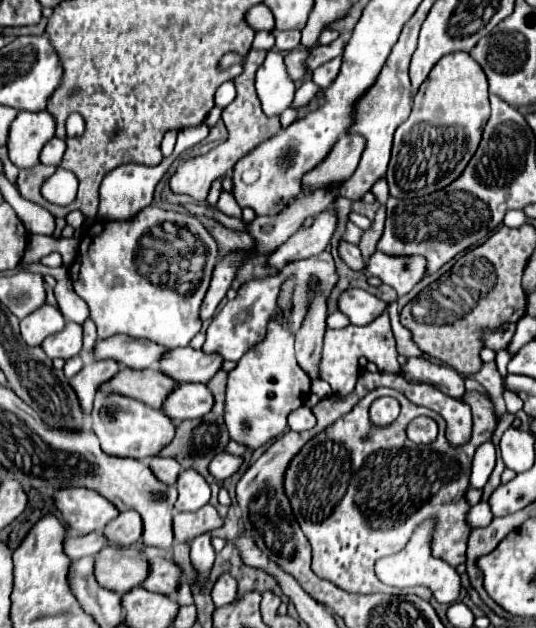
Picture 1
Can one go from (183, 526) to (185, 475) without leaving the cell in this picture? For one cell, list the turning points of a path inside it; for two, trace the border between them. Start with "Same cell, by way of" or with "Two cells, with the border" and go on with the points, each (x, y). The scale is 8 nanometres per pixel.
Two cells, with the border (176, 512), (195, 512), (196, 510), (202, 508), (202, 506), (209, 504)

